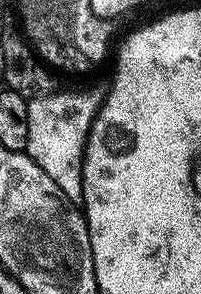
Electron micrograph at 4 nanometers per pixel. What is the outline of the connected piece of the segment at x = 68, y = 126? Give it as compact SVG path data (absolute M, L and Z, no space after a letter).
M103 82L95 84L91 89L79 89L76 92L57 89L51 94L37 96L29 100L26 154L30 155L36 164L55 181L66 199L72 203L78 202L82 195L82 157L85 154L86 137L89 135L98 109L102 107L102 103L106 99L107 91L108 86Z

